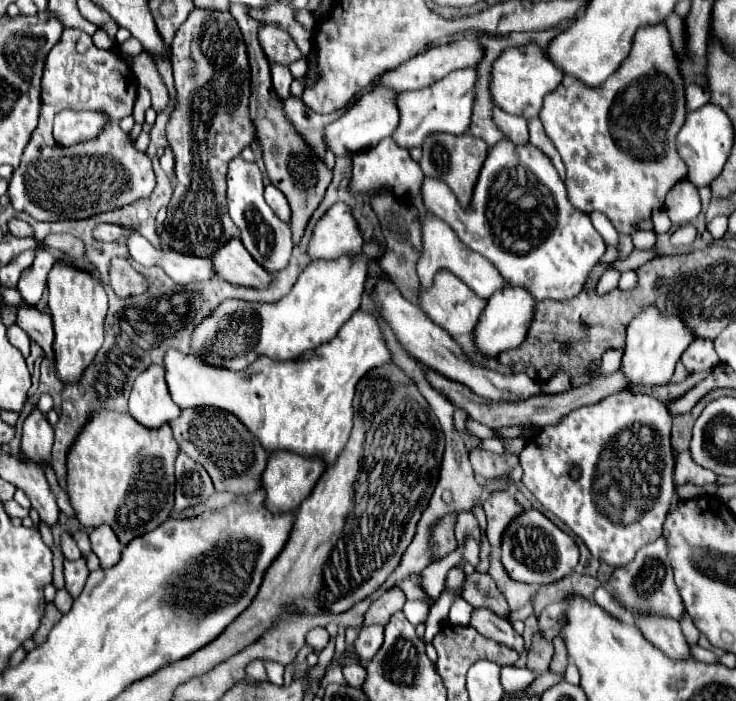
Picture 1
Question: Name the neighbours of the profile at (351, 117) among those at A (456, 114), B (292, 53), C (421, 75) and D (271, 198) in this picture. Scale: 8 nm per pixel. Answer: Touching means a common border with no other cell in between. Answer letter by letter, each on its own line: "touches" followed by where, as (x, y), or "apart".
A: touches (398, 113)
B: apart
C: touches (386, 88)
D: apart

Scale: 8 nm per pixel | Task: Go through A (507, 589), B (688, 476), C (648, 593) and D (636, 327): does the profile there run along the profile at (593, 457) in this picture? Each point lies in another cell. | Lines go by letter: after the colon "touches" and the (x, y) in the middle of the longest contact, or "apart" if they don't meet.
A: apart
B: touches (672, 473)
C: touches (637, 551)
D: touches (634, 390)

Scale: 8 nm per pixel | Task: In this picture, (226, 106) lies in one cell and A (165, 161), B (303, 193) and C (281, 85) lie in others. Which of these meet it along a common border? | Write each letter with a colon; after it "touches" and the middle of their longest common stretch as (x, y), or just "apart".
A: touches (174, 160)
B: touches (249, 73)
C: apart

